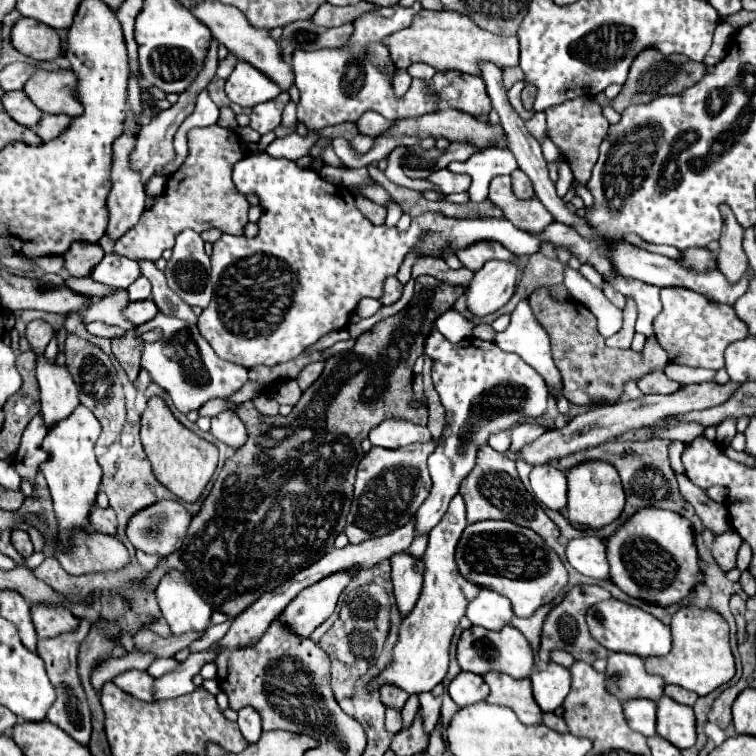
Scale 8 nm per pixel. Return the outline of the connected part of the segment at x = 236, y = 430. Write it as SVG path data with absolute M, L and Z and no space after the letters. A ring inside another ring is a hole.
M224 410L212 418L210 434L234 450L246 442L246 426L232 410Z

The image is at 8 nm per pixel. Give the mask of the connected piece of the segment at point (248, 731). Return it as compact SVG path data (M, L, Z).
M250 706L242 708L238 712L238 726L240 726L240 732L248 744L256 744L260 740L260 736L262 736L262 724L260 722L262 722L260 714Z

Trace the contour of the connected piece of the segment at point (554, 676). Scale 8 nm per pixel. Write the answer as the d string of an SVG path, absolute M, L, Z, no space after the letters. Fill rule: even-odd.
M548 664L546 670L534 672L530 676L532 692L542 712L554 712L562 706L564 698L570 692L570 672L560 664Z

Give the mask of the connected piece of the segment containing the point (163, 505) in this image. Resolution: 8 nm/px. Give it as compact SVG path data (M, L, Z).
M162 500L132 516L126 536L136 550L168 556L180 550L190 514L176 500Z

